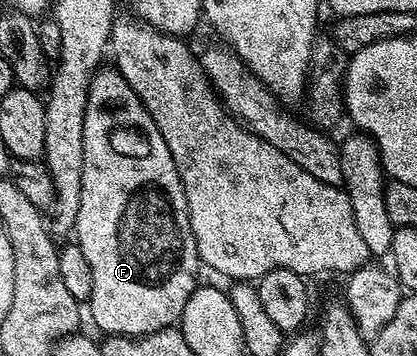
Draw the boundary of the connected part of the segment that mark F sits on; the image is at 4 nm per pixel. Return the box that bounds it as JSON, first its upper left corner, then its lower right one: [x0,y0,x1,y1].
[75,68,199,338]

